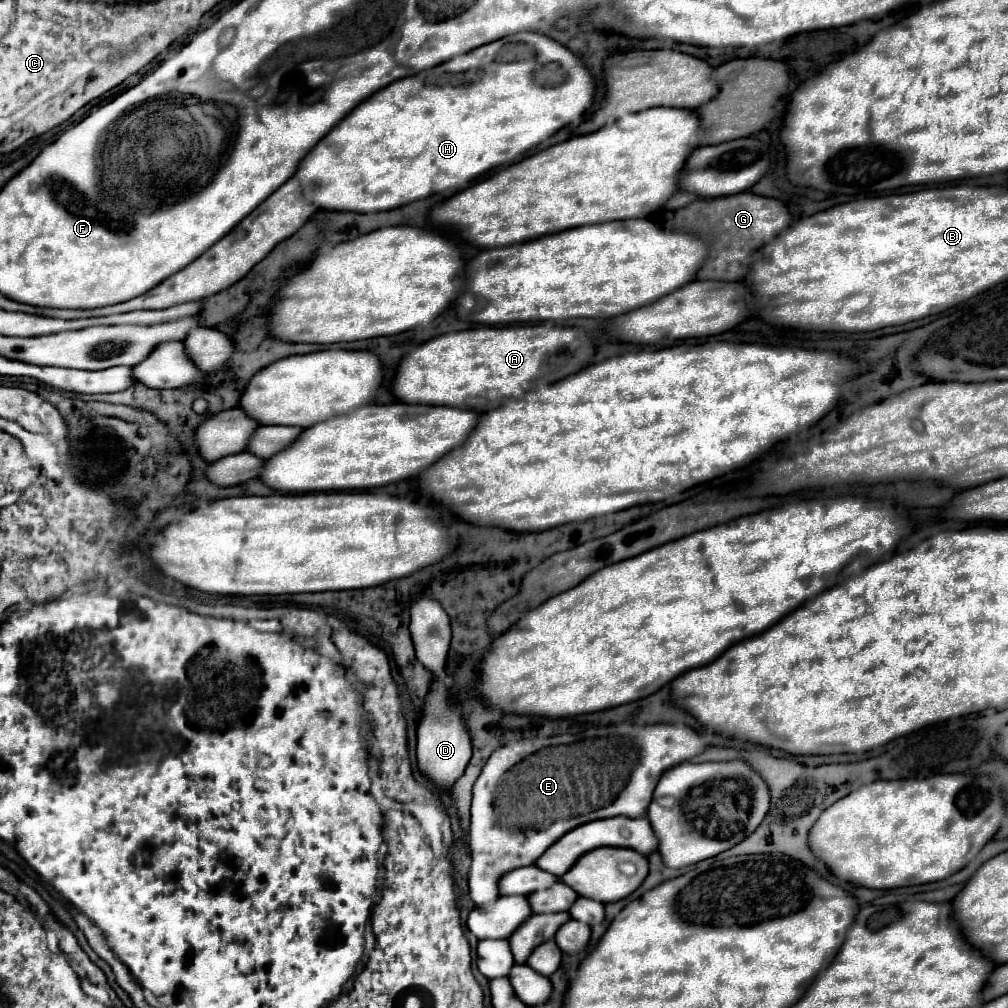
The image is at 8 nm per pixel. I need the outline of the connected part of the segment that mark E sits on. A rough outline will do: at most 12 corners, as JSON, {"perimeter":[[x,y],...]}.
{"perimeter":[[630,721],[496,749],[474,783],[476,905],[578,825],[644,817],[710,747]]}

